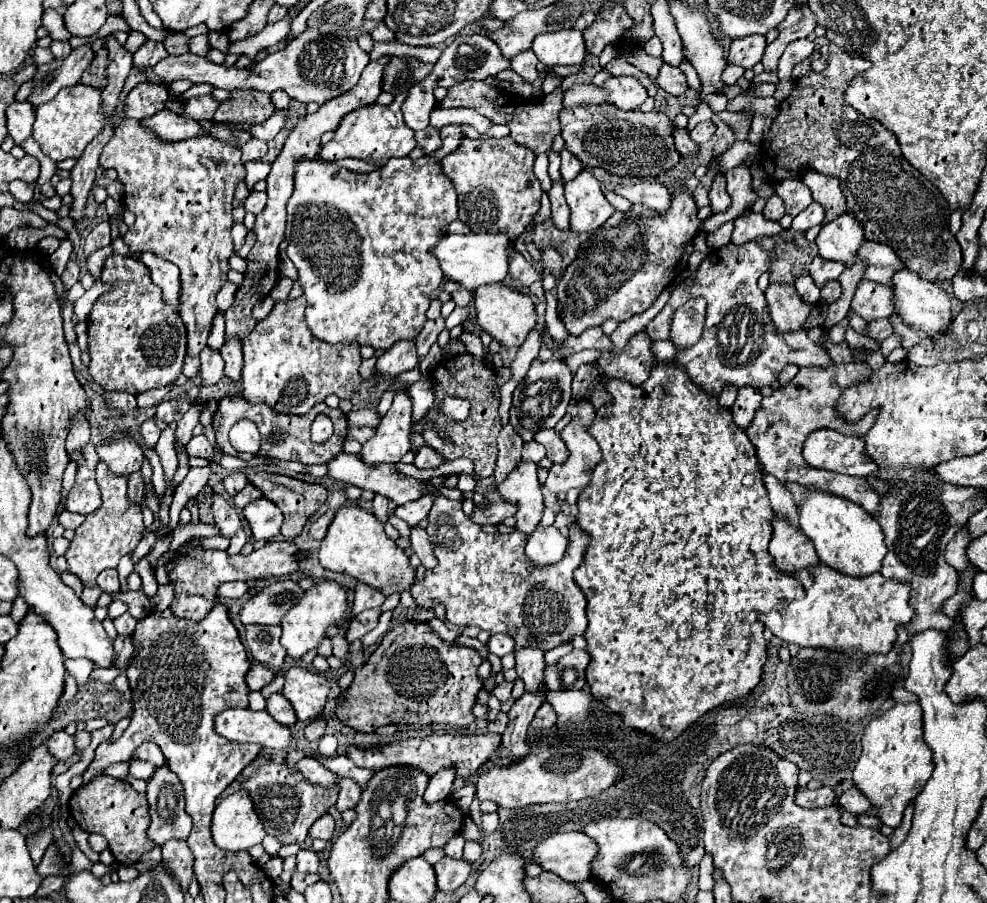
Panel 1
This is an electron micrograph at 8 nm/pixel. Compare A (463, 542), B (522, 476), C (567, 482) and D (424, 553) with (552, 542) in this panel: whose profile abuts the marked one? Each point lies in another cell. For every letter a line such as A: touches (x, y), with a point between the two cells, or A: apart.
A: touches (551, 563)
B: touches (532, 532)
C: apart
D: apart

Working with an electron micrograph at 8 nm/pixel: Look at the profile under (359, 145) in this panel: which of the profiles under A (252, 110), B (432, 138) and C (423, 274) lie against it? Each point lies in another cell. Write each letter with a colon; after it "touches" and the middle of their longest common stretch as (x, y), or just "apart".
A: apart
B: touches (414, 138)
C: touches (393, 157)

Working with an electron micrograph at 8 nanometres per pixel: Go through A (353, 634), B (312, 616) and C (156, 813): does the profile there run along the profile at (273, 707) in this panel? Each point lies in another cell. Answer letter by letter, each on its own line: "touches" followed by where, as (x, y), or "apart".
A: apart
B: apart
C: apart

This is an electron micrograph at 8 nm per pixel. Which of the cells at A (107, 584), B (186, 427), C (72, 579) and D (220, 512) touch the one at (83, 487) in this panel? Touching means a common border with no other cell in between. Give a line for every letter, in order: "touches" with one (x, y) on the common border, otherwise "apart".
A: apart
B: apart
C: apart
D: apart

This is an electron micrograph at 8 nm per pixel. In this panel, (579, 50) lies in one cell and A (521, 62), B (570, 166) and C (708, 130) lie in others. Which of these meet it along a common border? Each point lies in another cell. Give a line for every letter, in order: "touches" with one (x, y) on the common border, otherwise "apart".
A: touches (536, 56)
B: apart
C: apart

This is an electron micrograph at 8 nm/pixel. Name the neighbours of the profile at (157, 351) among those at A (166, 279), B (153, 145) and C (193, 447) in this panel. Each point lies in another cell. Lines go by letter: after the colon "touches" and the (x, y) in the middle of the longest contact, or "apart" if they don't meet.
A: touches (156, 285)
B: touches (186, 337)
C: apart

